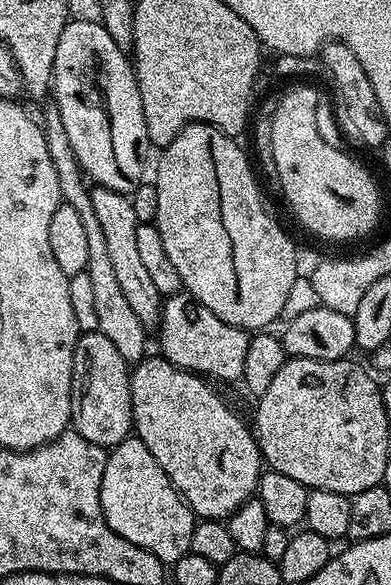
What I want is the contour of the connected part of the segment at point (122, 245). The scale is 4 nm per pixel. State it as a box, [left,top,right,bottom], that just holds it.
[91,186,162,328]

